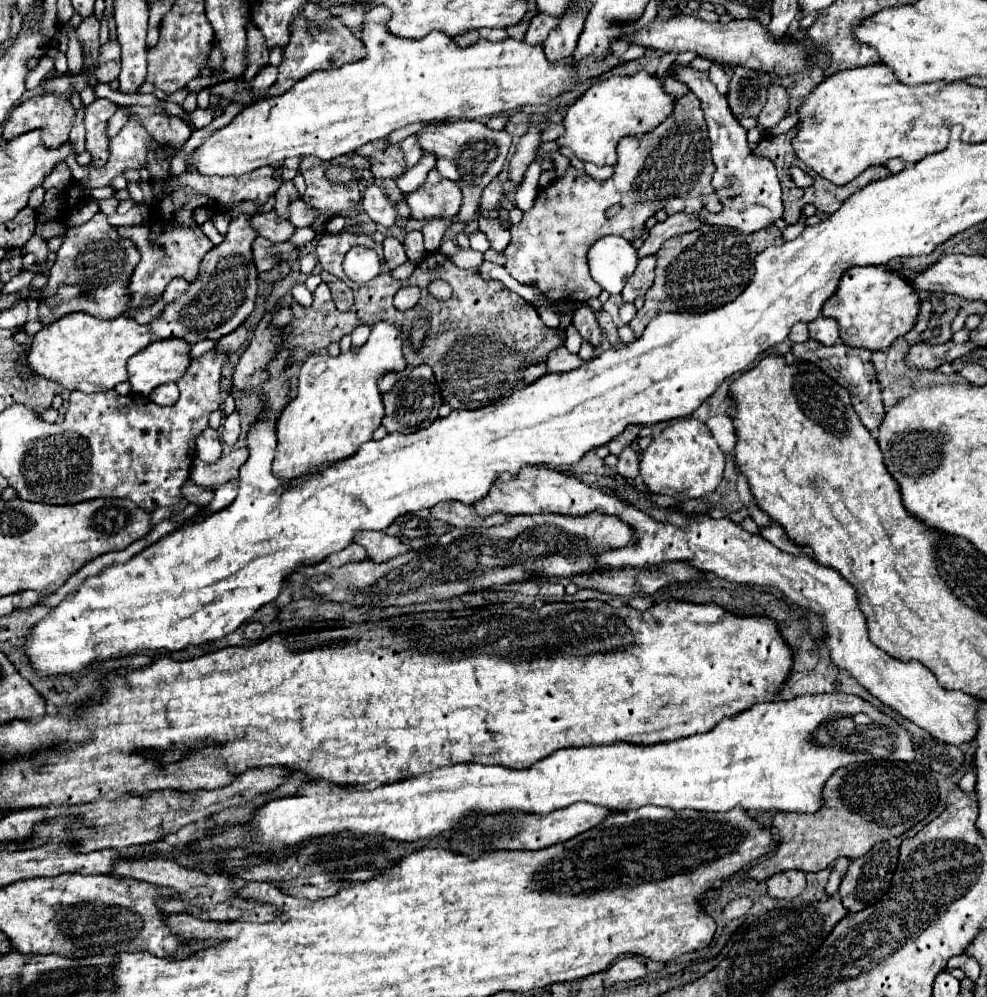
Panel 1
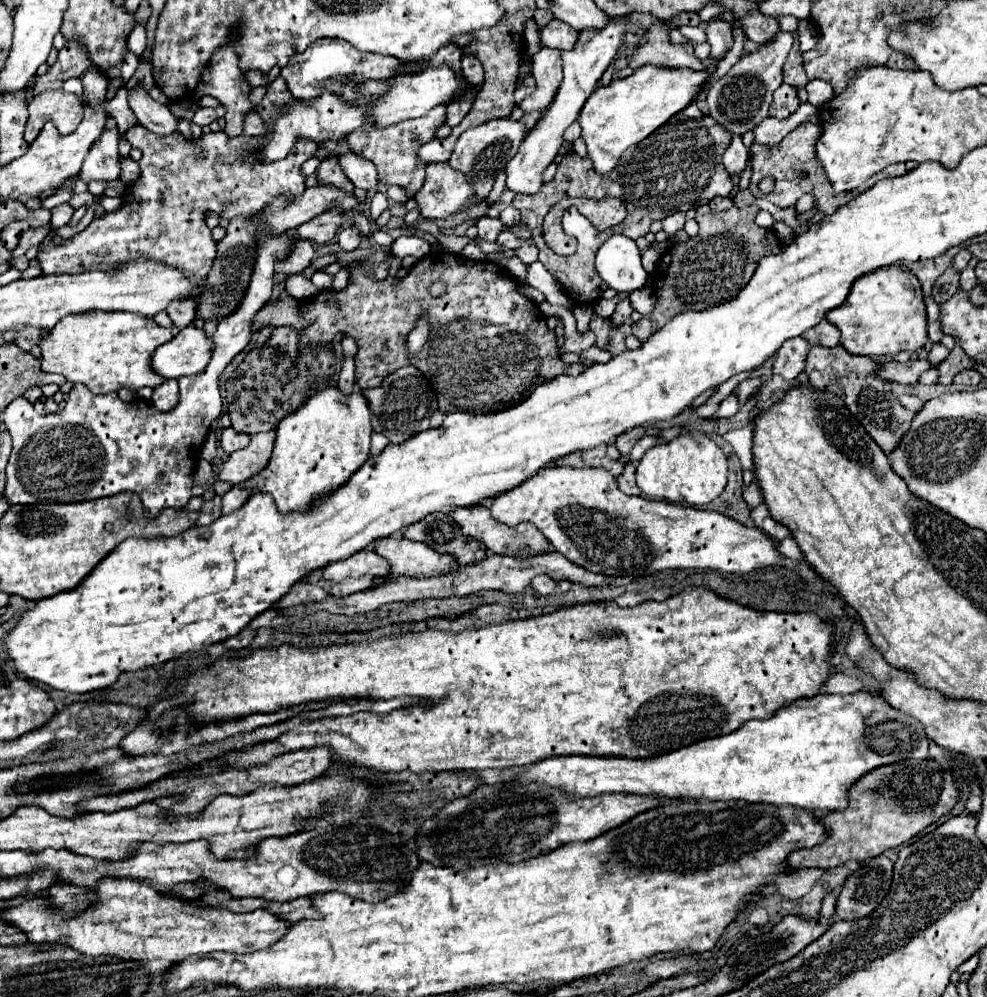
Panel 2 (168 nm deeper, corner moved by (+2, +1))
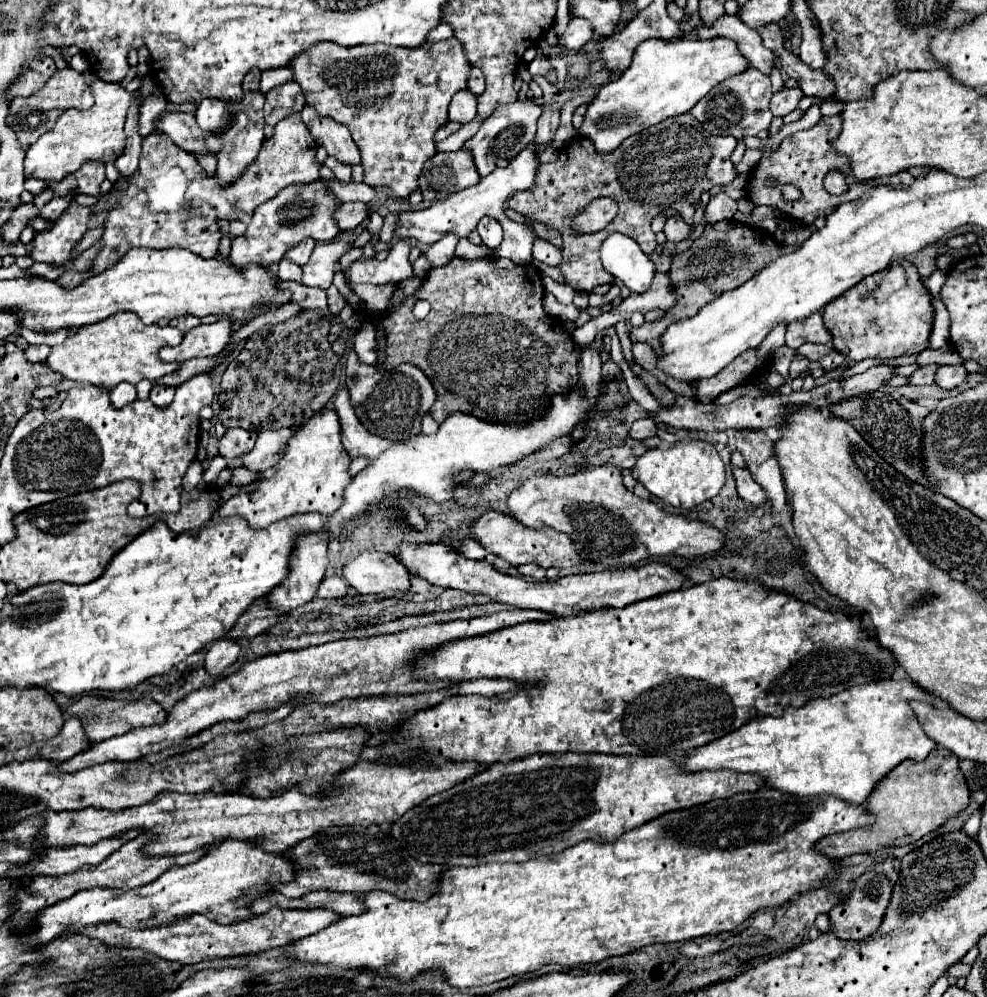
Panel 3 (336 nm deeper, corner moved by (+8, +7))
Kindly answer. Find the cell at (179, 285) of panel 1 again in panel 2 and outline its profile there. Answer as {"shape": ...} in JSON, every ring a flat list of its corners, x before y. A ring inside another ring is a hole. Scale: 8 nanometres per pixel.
{"shape":[[171,301,167,313,169,313,171,321,179,329,183,329,183,327,187,327,195,319,195,307,197,307,195,301]]}

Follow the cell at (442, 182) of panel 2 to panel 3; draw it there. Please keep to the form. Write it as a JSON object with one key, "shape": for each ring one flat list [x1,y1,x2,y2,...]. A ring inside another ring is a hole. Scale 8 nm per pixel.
{"shape":[[461,149,455,153,437,153,431,157,419,175,419,185,423,191,429,191,433,199,443,199,451,193,477,185,479,179,481,177,471,159,471,153]]}

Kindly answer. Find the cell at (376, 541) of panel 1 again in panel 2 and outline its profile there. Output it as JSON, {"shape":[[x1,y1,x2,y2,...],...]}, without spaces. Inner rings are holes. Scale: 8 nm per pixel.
{"shape":[[399,535,373,541,373,551,385,557,393,575,435,577,451,571,451,555,441,555,425,543,409,541]]}

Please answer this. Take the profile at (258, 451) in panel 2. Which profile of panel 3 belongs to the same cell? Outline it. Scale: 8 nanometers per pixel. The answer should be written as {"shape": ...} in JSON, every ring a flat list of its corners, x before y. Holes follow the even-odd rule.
{"shape":[[291,429,279,431,261,431,255,443,255,449,243,455,245,467,253,471,271,469,283,455,283,447,287,447,287,439,291,437]]}

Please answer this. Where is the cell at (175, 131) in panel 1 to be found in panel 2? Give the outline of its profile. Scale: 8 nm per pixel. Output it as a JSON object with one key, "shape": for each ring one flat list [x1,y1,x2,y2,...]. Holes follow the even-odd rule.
{"shape":[[135,125,127,131,127,141,143,153,139,161,139,181,123,195,119,211,93,219,89,227,59,245,49,243,39,247,37,259,45,275,113,269,137,257,153,257,163,265,185,269,185,273,193,273,193,277,207,277,217,243,211,239,211,231,205,225,205,213,215,211,225,219,237,215,253,217,277,195,293,197,303,193,305,177,299,169,317,149,315,143,303,139,297,141,293,153,283,161,261,165,251,155,241,157,241,153,247,153,247,145,249,149,259,145,255,137,247,135,229,139,223,131,217,131,191,141,177,131,157,137,143,125]]}

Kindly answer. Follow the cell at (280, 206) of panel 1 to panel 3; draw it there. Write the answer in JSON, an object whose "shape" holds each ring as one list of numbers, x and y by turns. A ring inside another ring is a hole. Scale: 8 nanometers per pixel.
{"shape":[[321,179,323,183,329,185,329,189,337,195,337,199,341,203,347,203,347,201,363,201,363,203,371,203,377,195,377,189,367,185,367,183,355,183,355,181,349,181,349,183,343,183,343,181,325,181]]}

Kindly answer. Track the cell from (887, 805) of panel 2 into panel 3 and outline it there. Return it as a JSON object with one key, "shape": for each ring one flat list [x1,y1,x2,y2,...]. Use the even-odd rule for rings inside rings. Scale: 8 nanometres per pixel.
{"shape":[[937,747,921,763,903,761,879,783,879,787,867,799,865,807,877,817,875,825,829,835,819,841,817,849,825,855,831,855,833,859,843,859,855,853,875,853,885,847,911,845,933,833,947,819,969,807,969,787,959,769,959,757,955,757,949,749]]}

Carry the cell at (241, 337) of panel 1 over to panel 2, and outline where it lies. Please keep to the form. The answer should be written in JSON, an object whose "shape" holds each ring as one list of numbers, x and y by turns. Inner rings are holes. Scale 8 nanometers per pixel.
{"shape":[[283,293,277,303,265,305,255,317,253,317,253,329,261,329,265,325,291,325,295,329,303,329,303,321,297,315,297,301]]}

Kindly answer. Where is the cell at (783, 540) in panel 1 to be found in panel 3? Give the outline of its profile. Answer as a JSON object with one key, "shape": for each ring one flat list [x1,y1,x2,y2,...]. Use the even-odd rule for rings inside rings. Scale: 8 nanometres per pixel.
{"shape":[[733,467,733,477,735,477,735,483,737,483,737,491,739,491,739,497,743,501,749,501,753,505,759,505,765,501,765,491,759,483,753,481,751,473,747,467]]}

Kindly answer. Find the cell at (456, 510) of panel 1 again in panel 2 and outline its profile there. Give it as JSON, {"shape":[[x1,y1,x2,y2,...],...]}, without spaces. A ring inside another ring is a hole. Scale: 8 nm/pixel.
{"shape":[[473,505,469,509,455,509,455,513,451,513,449,517,461,527,465,537,485,543,487,549,493,549,493,553,499,553,499,555,521,555,521,557,527,557,527,555,545,553,549,549,549,541,543,537,543,533,535,525,521,523,517,527,509,527,505,523,495,521,485,505]]}

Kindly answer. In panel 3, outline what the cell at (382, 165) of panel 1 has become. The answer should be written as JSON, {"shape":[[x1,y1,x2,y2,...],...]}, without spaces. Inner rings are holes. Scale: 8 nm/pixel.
{"shape":[[451,37,437,43,425,43,415,49,389,47,383,43,343,47,337,43,317,43,303,55,295,57,289,65,295,71,295,81,301,85,307,105,315,107,319,115,333,117,335,121,349,127,355,145,361,151,361,163,365,167,363,183,373,187,387,187,395,197,409,197,411,189,417,187,419,171,423,163,431,159,437,149,433,135,441,125,447,123,447,107,457,91,467,89,471,63,459,39]]}

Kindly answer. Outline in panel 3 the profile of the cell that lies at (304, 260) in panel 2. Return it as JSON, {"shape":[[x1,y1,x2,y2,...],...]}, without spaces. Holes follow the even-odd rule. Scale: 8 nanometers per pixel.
{"shape":[[307,237,307,239,303,239,299,245,291,247,291,249,285,253,285,257,289,257,291,261,295,261,297,265,303,265,303,263,307,263,307,261,309,261,313,247,315,247,315,239]]}

